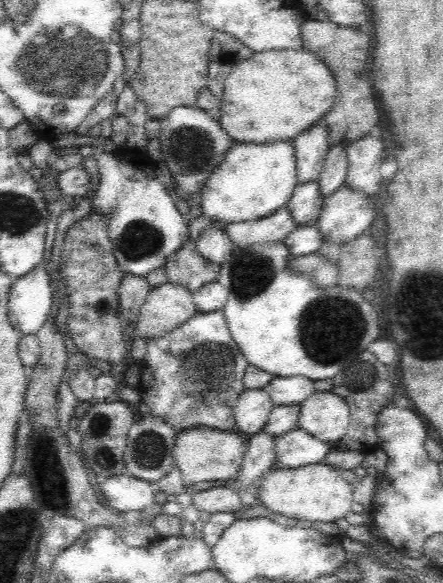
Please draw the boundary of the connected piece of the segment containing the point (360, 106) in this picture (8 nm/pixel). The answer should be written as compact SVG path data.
M308 19L302 25L303 47L318 55L335 77L337 95L332 108L323 116L328 129L330 145L349 147L353 141L365 137L379 123L379 107L374 92L367 56L371 47L371 37L359 28L343 27L332 21Z

